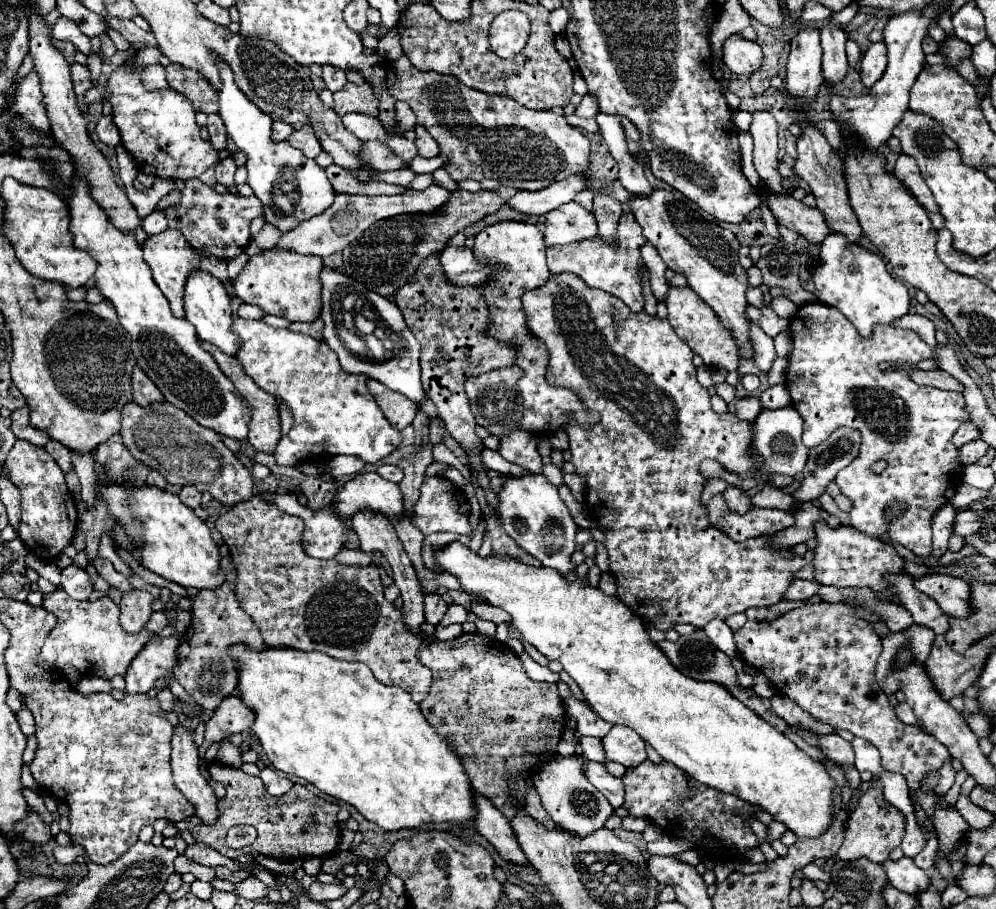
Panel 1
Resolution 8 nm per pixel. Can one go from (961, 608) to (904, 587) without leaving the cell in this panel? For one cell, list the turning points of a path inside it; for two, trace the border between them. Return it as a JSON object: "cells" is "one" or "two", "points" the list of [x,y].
{"cells":"two","points":[[914,581],[914,586],[920,592],[926,594],[926,596],[933,598],[950,617]]}

